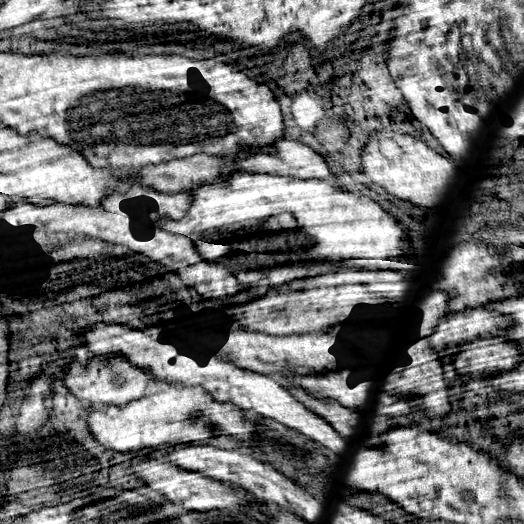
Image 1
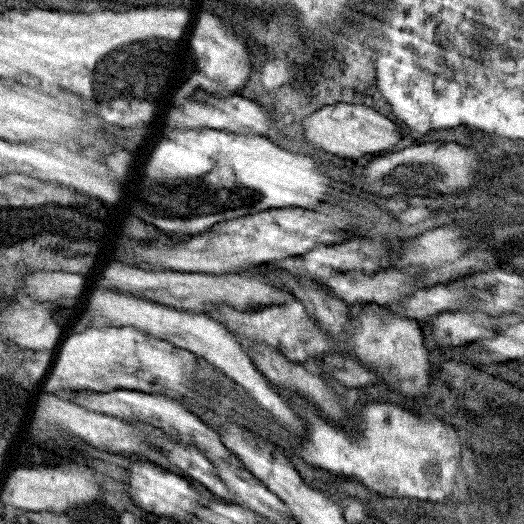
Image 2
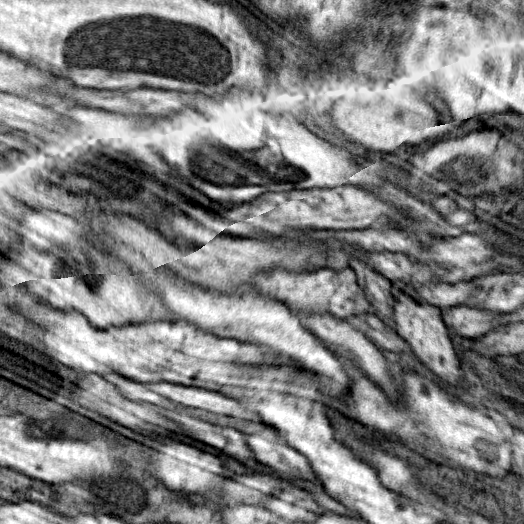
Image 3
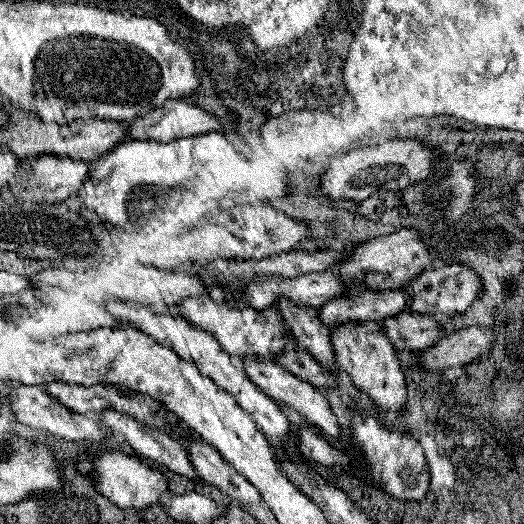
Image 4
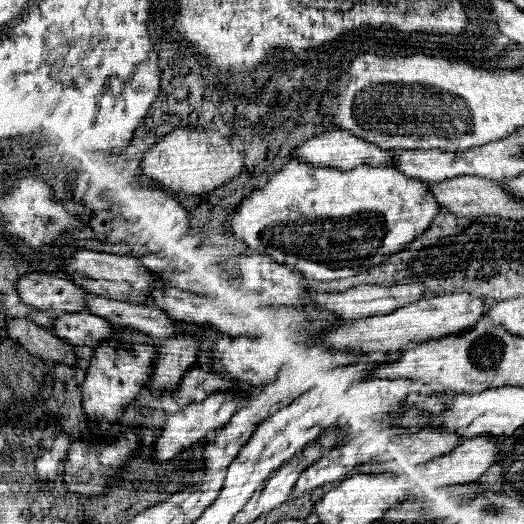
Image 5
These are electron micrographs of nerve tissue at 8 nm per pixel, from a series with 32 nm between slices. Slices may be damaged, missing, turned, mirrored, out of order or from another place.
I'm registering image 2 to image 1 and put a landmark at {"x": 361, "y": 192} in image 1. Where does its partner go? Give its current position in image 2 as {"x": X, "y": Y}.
{"x": 298, "y": 148}

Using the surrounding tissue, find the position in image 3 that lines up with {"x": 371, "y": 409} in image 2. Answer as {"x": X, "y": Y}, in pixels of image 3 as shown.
{"x": 407, "y": 375}

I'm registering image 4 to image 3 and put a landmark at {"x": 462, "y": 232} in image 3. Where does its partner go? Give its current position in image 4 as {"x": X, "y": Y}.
{"x": 396, "y": 227}

